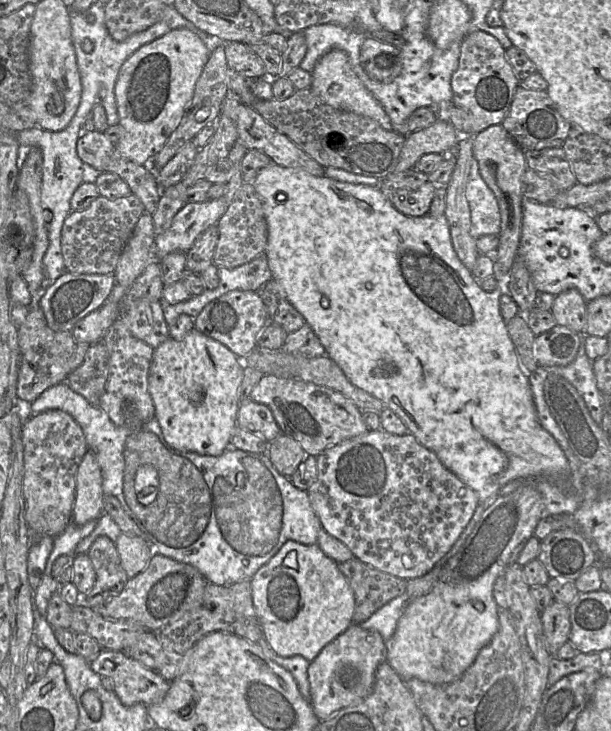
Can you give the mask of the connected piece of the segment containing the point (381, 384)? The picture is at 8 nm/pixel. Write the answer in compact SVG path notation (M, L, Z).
M272 164L259 171L253 186L259 196L267 223L268 239L265 249L272 279L283 288L286 299L302 314L317 335L329 356L359 389L379 399L407 426L416 440L434 452L441 463L477 494L479 504L498 496L502 487L516 479L555 479L567 482L568 460L553 436L539 423L528 373L523 370L515 346L507 332L507 323L500 313L502 292L484 291L479 281L458 258L451 242L446 217L410 217L399 212L378 187L352 184L317 177L303 169Z

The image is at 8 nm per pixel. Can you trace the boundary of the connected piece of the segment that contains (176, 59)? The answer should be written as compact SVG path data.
M181 28L141 46L123 63L115 83L122 136L115 144L118 154L148 166L180 124L190 106L196 83L211 51L194 32Z

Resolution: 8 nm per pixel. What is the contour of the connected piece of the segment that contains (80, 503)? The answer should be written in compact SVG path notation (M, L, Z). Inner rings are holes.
M87 450L76 474L72 522L84 525L105 513L102 473L95 453Z

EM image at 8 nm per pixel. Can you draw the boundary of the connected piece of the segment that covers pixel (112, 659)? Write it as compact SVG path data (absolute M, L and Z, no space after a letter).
M101 650L90 662L90 667L100 676L108 676L114 682L114 692L127 707L137 703L151 706L160 703L170 688L170 682L139 661L121 651Z

